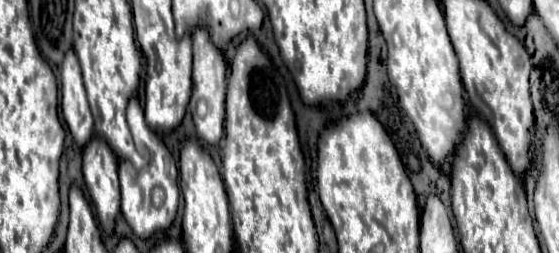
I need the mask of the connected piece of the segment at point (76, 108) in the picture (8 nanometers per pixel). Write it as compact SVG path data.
M74 48L66 52L66 58L60 66L62 76L62 114L64 120L76 140L76 144L84 146L94 134L94 118L90 112L90 104L86 98L86 88L82 82L82 68Z

